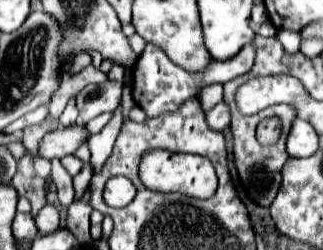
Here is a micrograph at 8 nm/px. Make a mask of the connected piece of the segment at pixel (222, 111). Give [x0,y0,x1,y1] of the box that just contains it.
[206,101,230,131]

